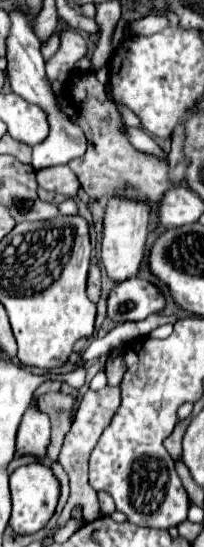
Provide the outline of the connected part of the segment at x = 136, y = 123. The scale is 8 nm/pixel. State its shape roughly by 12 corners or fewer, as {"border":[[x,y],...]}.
{"border":[[118,104],[118,108],[127,126],[142,128],[136,114],[126,106]]}

